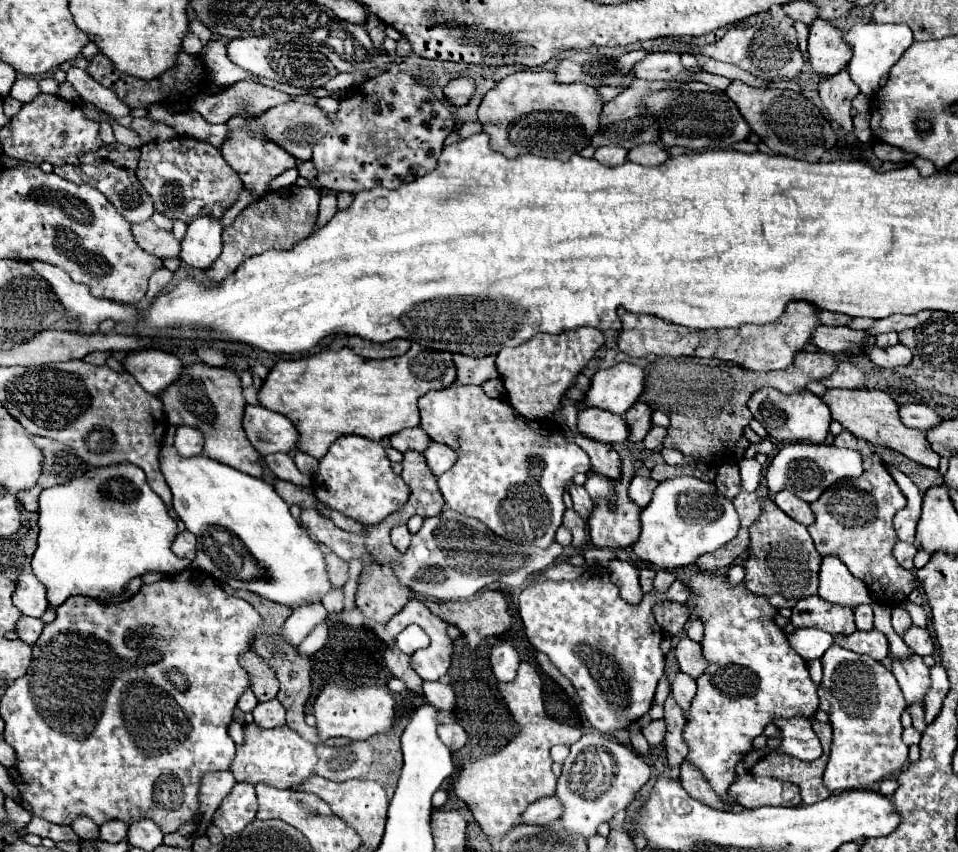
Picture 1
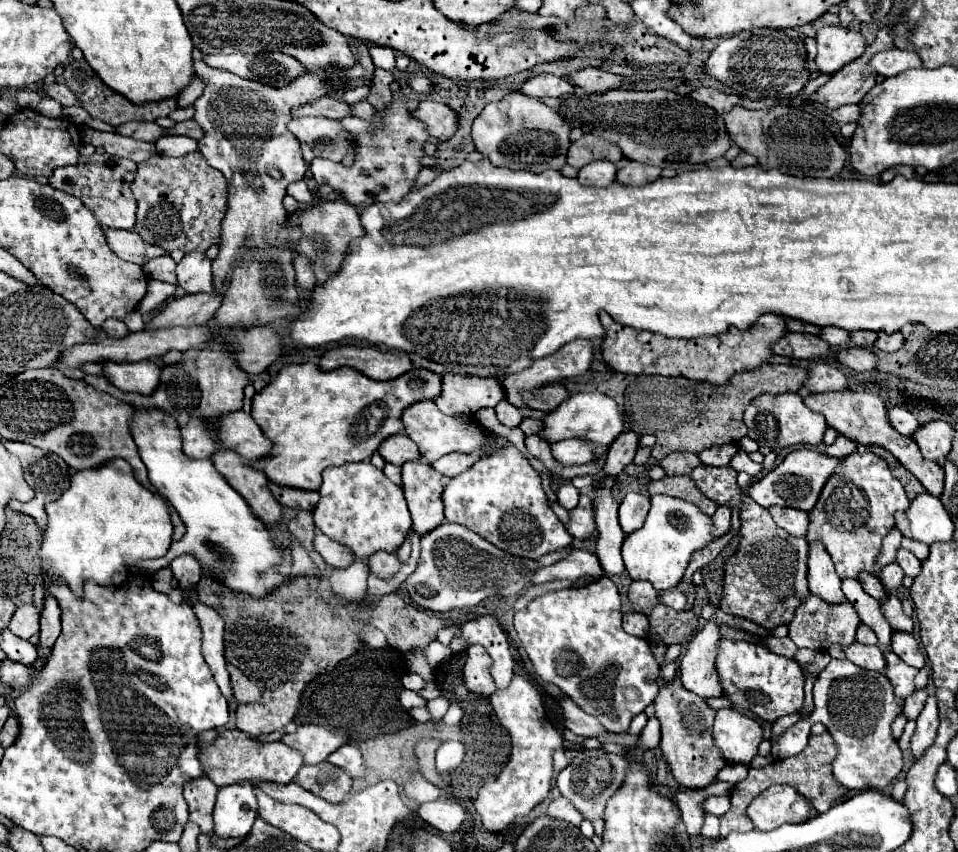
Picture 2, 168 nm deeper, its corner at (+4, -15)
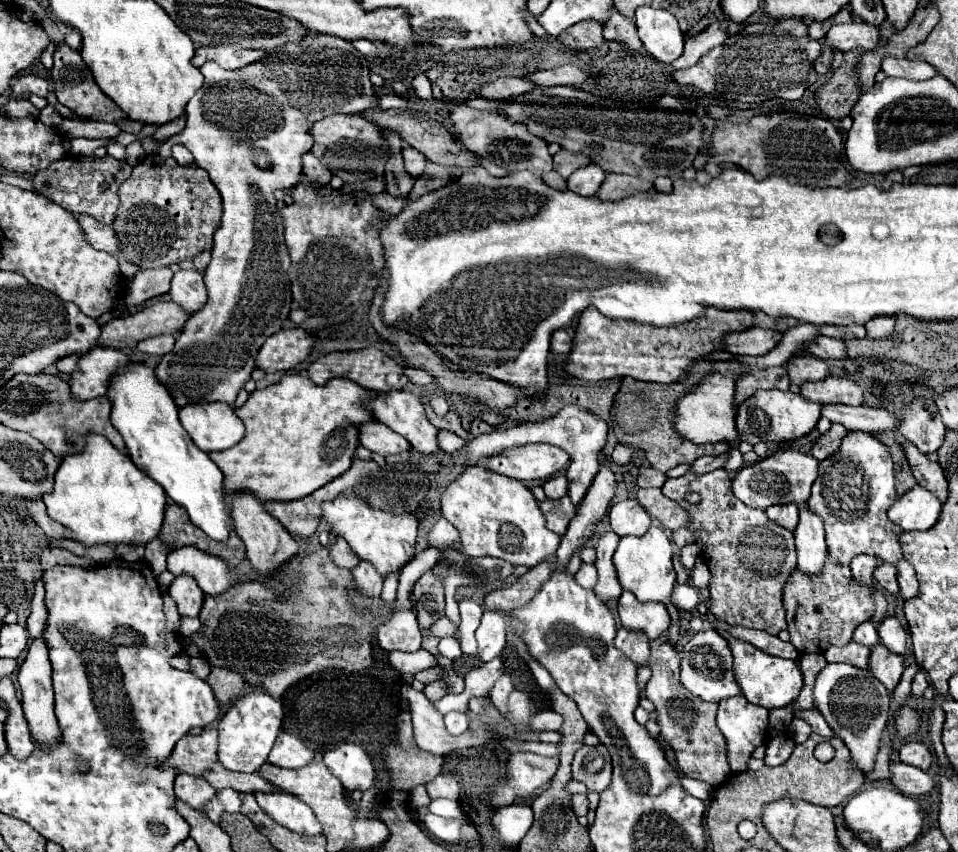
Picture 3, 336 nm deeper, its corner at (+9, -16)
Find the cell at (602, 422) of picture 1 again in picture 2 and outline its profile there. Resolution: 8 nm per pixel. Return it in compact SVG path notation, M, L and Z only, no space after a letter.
M565 439L559 443L551 443L551 453L561 465L581 465L597 461L597 445L587 439Z

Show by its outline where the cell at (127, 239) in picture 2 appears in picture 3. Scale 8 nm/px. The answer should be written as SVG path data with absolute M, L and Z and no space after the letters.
M74 214L74 218L78 220L78 224L84 232L84 238L92 248L108 252L108 254L118 252L118 238L114 236L112 226L106 226L102 222L94 220L90 214Z

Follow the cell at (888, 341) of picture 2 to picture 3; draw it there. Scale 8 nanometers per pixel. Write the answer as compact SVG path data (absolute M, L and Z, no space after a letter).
M874 316L866 322L866 334L870 338L886 338L894 330L894 318L892 316Z

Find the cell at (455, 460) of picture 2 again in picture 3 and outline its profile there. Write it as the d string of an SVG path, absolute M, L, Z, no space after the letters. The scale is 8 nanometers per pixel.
M566 406L562 408L554 418L544 420L544 422L536 422L536 424L520 424L508 430L496 430L490 434L482 434L478 438L474 438L472 442L468 442L462 450L454 452L454 460L456 462L484 462L486 458L498 454L504 448L512 448L512 446L524 446L524 444L534 444L534 442L546 442L546 444L554 444L558 448L562 448L564 452L568 452L571 458L571 464L566 469L568 479L568 496L572 500L572 504L578 508L580 502L584 500L588 488L592 486L594 476L598 474L600 466L598 466L598 454L602 450L602 446L606 444L606 434L608 434L608 426L602 418L590 414L588 410L580 408L580 406Z

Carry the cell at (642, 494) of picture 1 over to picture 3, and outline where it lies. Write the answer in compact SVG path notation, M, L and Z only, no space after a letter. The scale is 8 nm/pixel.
M624 500L610 508L610 526L618 536L642 536L650 528L650 516L638 500Z

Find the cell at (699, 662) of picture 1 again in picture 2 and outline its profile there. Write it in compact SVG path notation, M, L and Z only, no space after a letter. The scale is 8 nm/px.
M712 604L712 606L715 608L713 619L709 619L709 621L705 623L705 627L691 639L691 643L687 645L687 649L685 649L685 653L683 653L681 661L679 661L679 679L681 679L683 687L685 687L687 691L699 695L699 697L719 697L719 695L721 695L721 691L719 691L719 679L717 679L717 675L715 675L715 665L713 665L715 647L717 647L717 643L719 643L719 627L721 627L721 625L731 627L740 626L743 630L748 630L753 634L763 637L771 633L767 631L765 627L761 627L761 625L755 624L747 619L731 617L731 615L723 613L721 607L714 604Z

